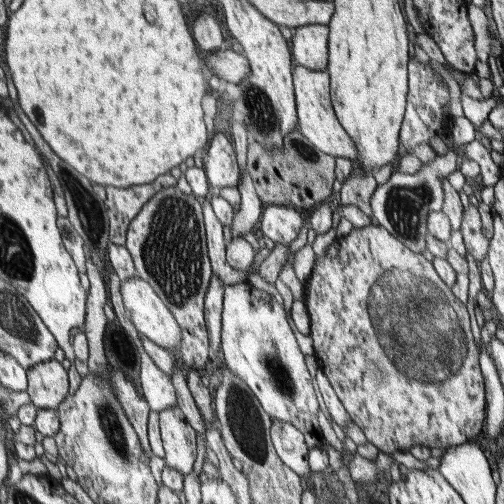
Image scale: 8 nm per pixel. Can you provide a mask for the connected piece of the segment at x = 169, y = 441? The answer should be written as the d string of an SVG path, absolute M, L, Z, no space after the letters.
M177 406L157 410L159 432L165 448L165 464L179 470L183 476L191 472L195 462L195 436L197 432L185 422L185 416Z

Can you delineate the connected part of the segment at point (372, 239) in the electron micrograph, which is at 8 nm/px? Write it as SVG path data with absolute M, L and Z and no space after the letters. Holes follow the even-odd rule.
M373 222L363 228L353 228L347 236L331 242L327 252L321 258L315 258L311 276L305 282L305 308L307 308L309 324L311 324L309 336L313 338L313 356L315 356L317 368L321 368L321 372L329 378L339 400L343 400L343 408L351 416L351 422L355 422L361 428L367 442L377 446L379 452L391 456L395 452L407 452L407 448L411 448L411 446L445 450L445 448L453 448L459 444L467 444L469 440L481 438L481 432L485 426L485 390L483 390L483 376L481 376L481 368L479 368L479 348L475 348L475 330L477 330L475 316L471 316L471 312L467 312L467 304L463 304L463 300L459 300L459 296L455 296L455 292L451 292L451 286L447 286L439 278L439 274L435 272L435 266L429 264L429 260L425 260L421 254L407 250L407 246L403 246L403 242L399 242L399 238L389 234L387 228L377 226ZM411 364L419 364L417 376L411 376L411 374L415 374Z

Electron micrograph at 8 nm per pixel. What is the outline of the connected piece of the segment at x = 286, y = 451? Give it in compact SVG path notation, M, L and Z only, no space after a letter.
M273 420L271 442L275 446L277 456L283 460L285 466L289 466L295 474L305 478L307 474L311 474L307 468L307 442L301 430L297 430L293 424Z

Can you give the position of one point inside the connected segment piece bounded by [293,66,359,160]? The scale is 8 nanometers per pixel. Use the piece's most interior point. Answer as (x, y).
(317, 122)

